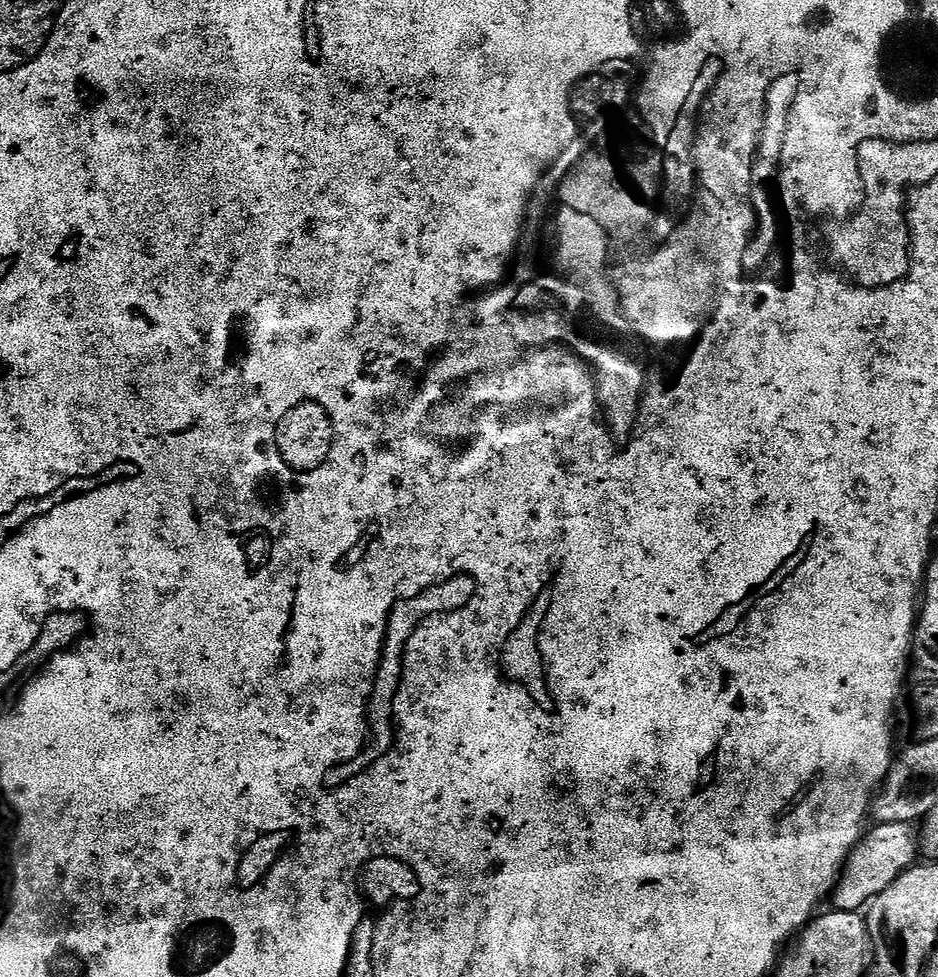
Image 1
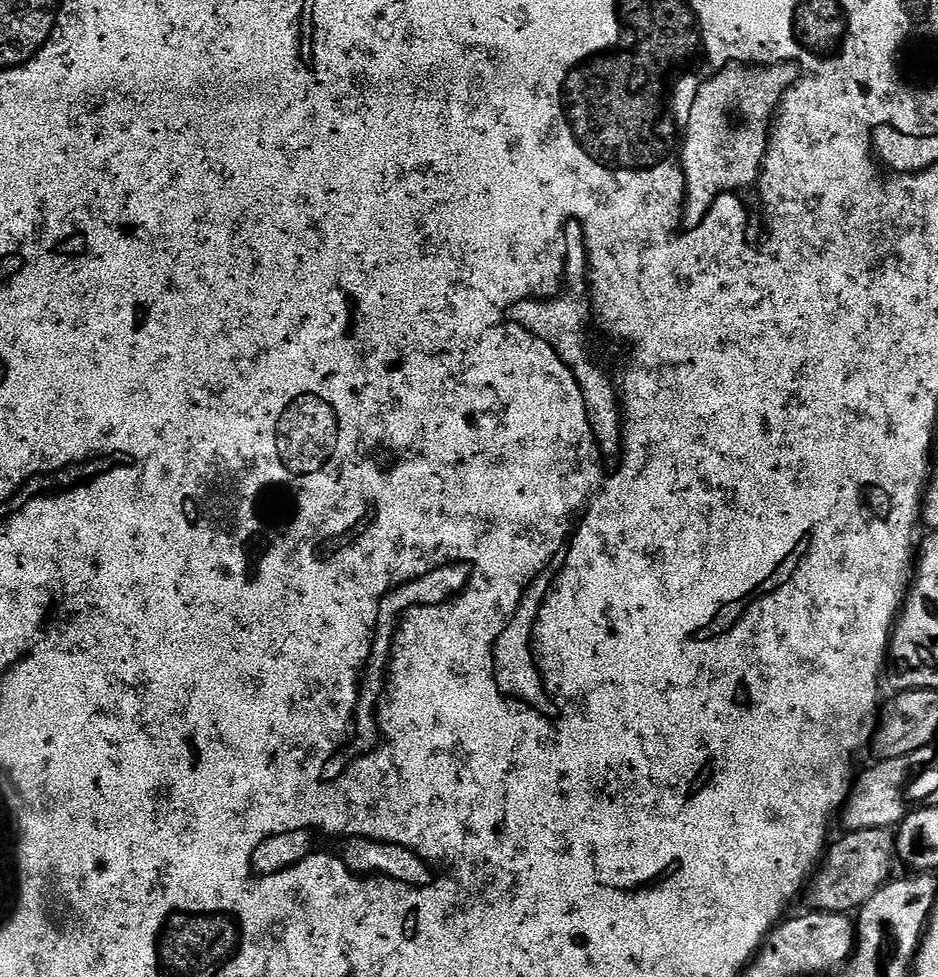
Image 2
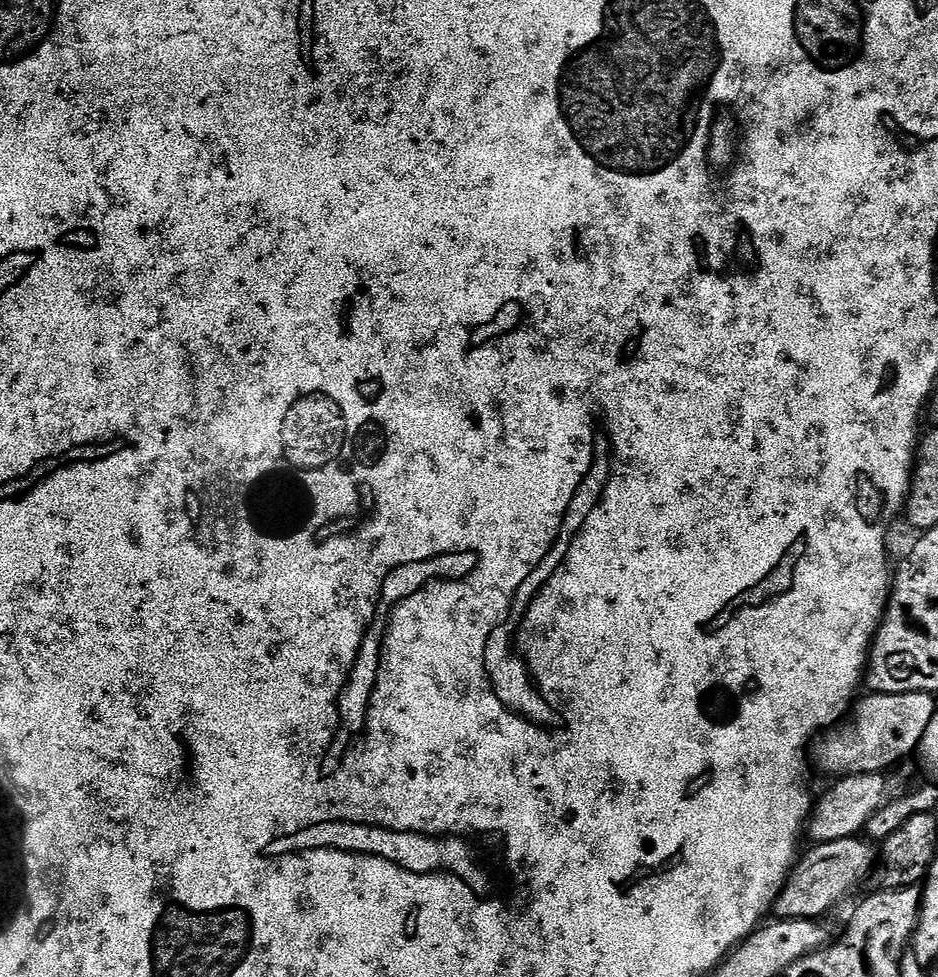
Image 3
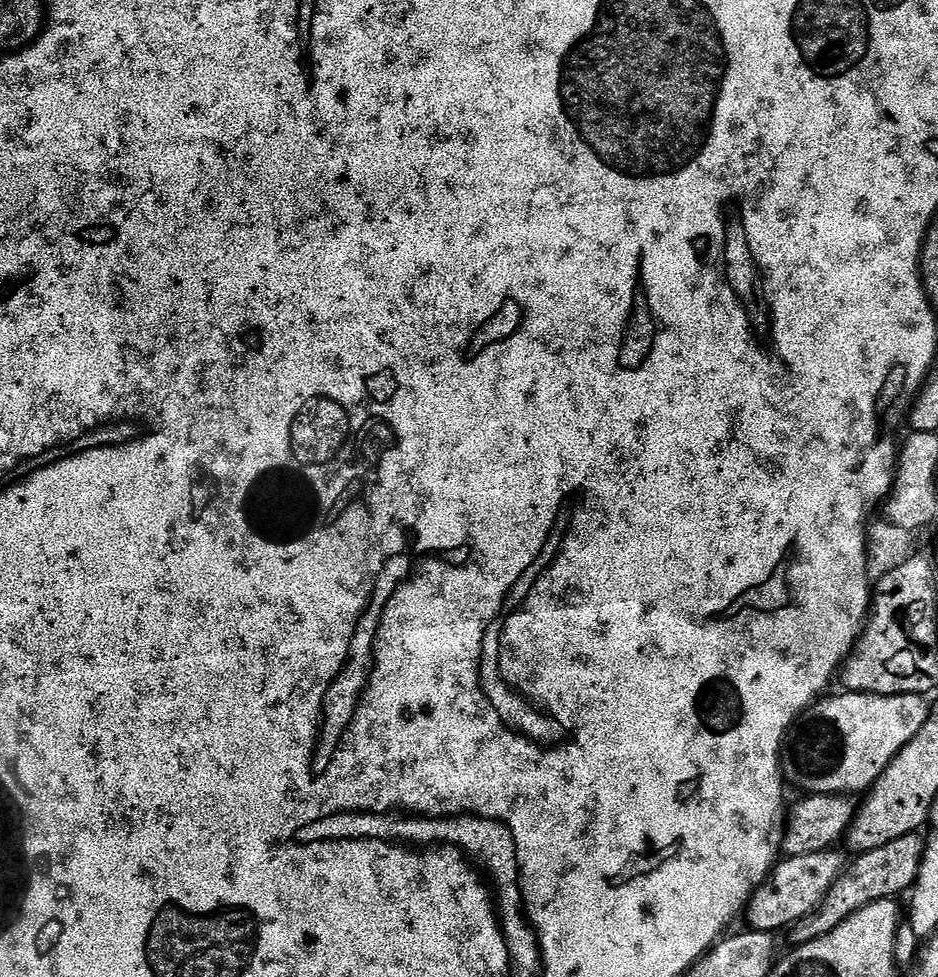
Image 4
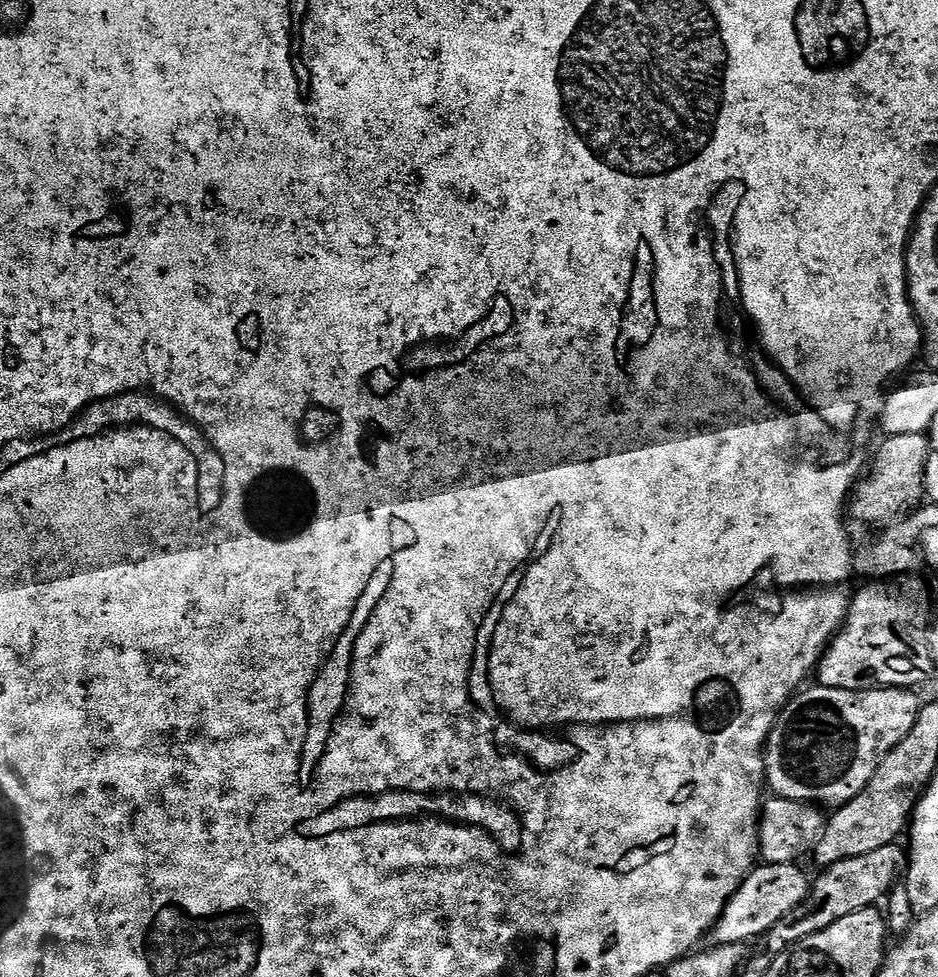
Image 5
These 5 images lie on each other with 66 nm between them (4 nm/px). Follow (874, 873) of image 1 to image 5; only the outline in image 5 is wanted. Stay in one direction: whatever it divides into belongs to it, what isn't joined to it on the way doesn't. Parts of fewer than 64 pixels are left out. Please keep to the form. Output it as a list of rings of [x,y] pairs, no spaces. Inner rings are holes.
[[[761,863],[753,868],[750,875],[740,884],[740,889],[728,900],[722,910],[722,914],[716,919],[714,938],[716,944],[744,944],[745,942],[755,941],[764,936],[774,926],[774,922],[782,922],[790,910],[794,910],[808,896],[810,887],[810,876],[800,869],[799,863],[794,864],[766,864]]]

